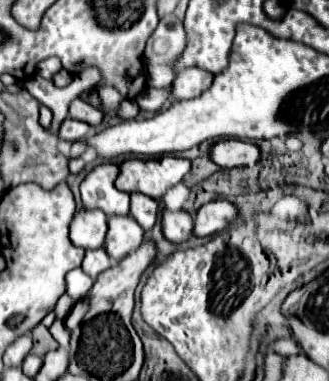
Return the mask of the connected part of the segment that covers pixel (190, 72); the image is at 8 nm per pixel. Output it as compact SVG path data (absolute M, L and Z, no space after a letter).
M187 68L181 74L177 74L173 82L173 98L185 100L185 98L195 98L195 94L205 92L213 82L213 76L207 70L201 68Z

